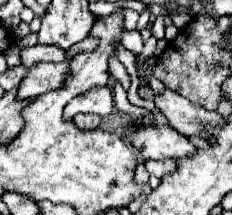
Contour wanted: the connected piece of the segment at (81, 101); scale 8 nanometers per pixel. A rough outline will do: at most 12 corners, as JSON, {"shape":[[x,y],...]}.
{"shape":[[109,87],[89,89],[65,105],[63,119],[77,113],[107,117],[113,109]]}

